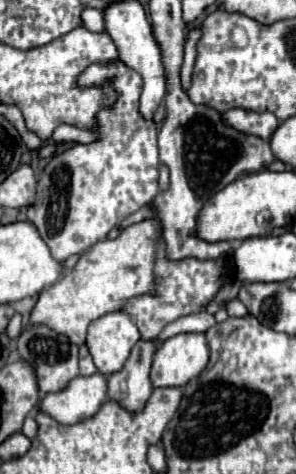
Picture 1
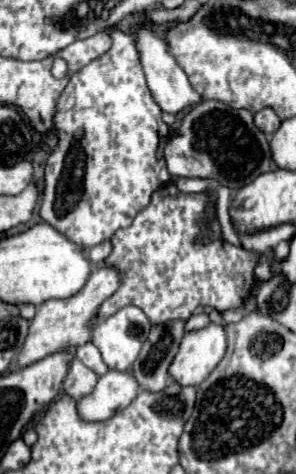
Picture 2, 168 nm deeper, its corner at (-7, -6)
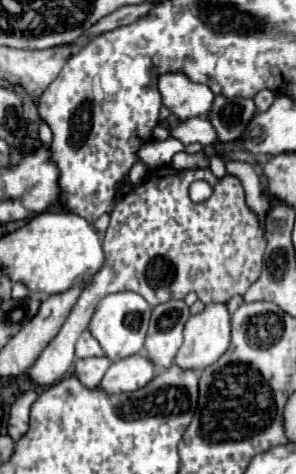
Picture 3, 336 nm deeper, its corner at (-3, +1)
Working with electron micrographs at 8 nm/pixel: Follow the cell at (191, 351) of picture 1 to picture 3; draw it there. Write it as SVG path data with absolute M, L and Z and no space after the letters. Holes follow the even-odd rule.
M208 304L204 312L190 316L184 326L184 342L174 358L174 364L182 370L204 370L214 364L230 344L230 312L226 304Z

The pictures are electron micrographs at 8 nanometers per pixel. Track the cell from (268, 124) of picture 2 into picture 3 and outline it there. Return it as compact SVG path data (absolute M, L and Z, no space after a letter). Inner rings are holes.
M264 90L264 92L258 92L254 96L254 104L256 104L256 110L258 112L266 112L272 106L272 102L274 102L274 92Z

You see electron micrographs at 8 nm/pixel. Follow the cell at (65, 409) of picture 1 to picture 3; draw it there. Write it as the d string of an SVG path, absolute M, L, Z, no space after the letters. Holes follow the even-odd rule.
M128 356L124 360L112 362L108 372L104 374L98 390L106 394L122 394L122 392L134 392L148 384L152 380L156 368L146 356Z

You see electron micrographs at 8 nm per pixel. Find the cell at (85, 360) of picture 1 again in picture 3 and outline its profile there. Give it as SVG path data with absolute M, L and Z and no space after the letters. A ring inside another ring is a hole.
M82 332L82 336L76 342L76 358L92 358L92 356L102 356L100 344L90 336L90 332Z

